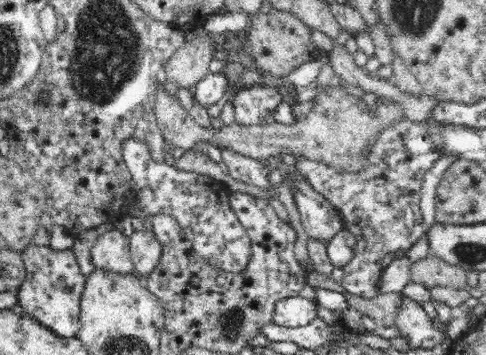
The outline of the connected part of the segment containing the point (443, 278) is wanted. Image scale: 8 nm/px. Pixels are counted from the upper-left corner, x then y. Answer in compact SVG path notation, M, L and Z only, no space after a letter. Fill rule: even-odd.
M431 254L413 263L410 271L411 282L423 284L426 288L441 286L456 290L469 289L465 270Z

